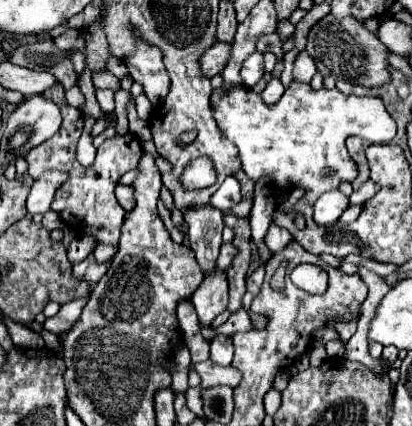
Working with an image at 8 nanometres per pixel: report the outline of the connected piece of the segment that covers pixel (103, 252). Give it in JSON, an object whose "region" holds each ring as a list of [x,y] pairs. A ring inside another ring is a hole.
{"region":[[[97,244],[95,252],[93,252],[97,262],[109,262],[115,254],[117,254],[117,246],[105,246],[105,244]]]}

